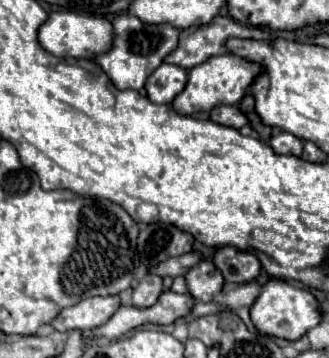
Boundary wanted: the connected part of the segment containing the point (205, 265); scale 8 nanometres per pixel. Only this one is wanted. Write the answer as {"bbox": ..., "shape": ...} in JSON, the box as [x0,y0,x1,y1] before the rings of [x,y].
{"bbox":[184,260,224,302],"shape":[[[202,260],[196,266],[192,266],[184,278],[186,278],[188,294],[194,300],[202,300],[202,302],[212,302],[224,284],[220,270],[210,260]]]}

